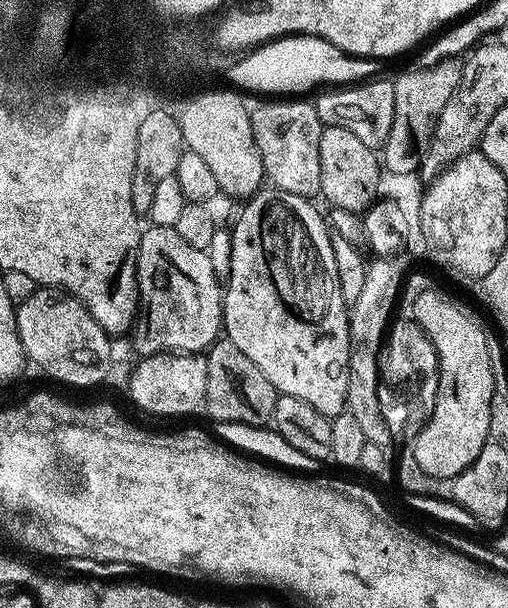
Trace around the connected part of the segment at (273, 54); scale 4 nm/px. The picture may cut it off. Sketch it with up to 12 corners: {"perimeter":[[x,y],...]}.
{"perimeter":[[316,35],[233,61],[235,89],[298,96],[371,79],[376,60]]}

